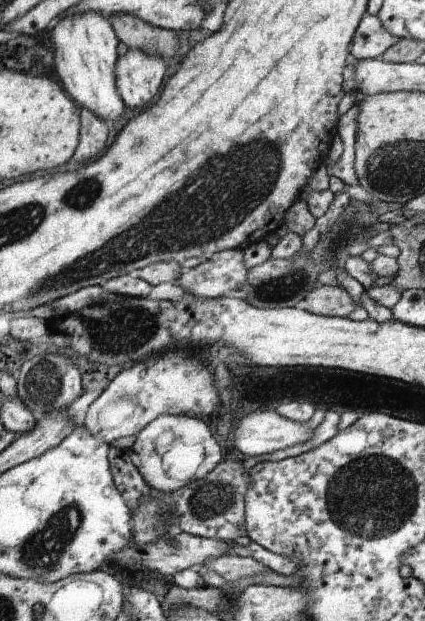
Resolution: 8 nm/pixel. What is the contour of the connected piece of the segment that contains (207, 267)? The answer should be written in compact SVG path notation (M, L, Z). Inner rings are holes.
M243 248L220 251L199 266L183 270L179 278L181 286L199 297L224 297L247 281L248 270L243 255Z

